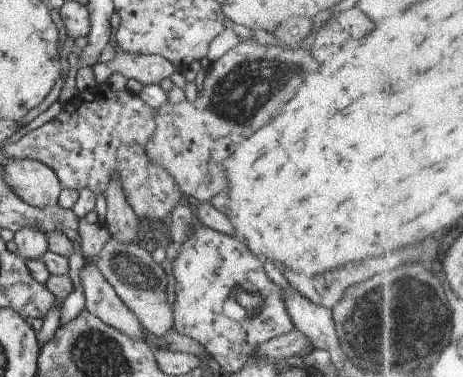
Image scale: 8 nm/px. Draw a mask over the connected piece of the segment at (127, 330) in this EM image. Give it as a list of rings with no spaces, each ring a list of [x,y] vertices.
[[[90,259],[88,263],[82,265],[78,277],[84,295],[84,310],[102,323],[122,332],[122,335],[133,340],[144,340],[141,323],[122,303],[108,281],[102,277],[95,259]]]

